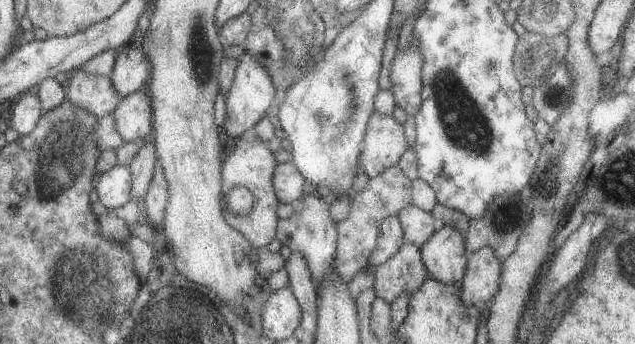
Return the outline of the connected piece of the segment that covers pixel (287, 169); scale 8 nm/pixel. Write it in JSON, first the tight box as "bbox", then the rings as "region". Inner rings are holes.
{"bbox":[272,163,308,203],"region":[[[278,163],[272,173],[274,195],[280,203],[294,203],[308,189],[304,177],[296,171],[294,163]]]}

